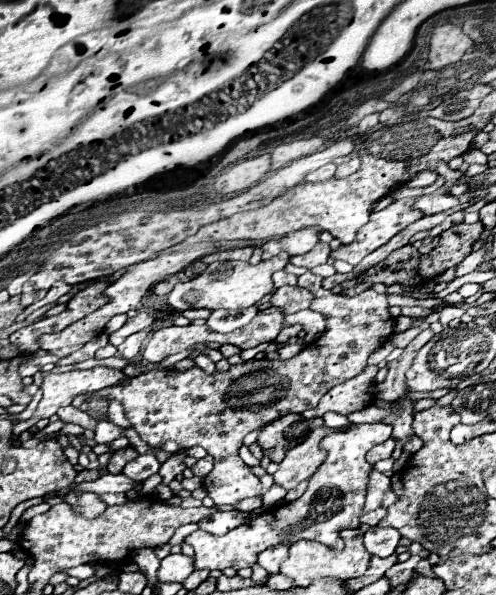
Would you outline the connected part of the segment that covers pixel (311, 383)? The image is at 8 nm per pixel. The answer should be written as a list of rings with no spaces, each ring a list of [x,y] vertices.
[[[311,271],[303,273],[297,285],[315,295],[313,307],[319,307],[319,313],[329,315],[329,321],[327,331],[293,359],[251,359],[241,365],[231,365],[229,371],[215,371],[211,375],[199,367],[191,367],[187,371],[147,371],[123,385],[91,393],[89,415],[105,419],[107,401],[119,399],[125,407],[127,421],[147,445],[169,453],[195,445],[203,447],[215,459],[215,467],[205,479],[205,489],[215,505],[233,505],[245,497],[259,495],[261,481],[251,473],[251,467],[237,457],[243,437],[287,413],[313,409],[331,387],[361,373],[369,355],[387,343],[393,333],[387,295],[379,295],[373,289],[367,289],[357,297],[335,295],[325,291],[321,287],[321,277]]]

